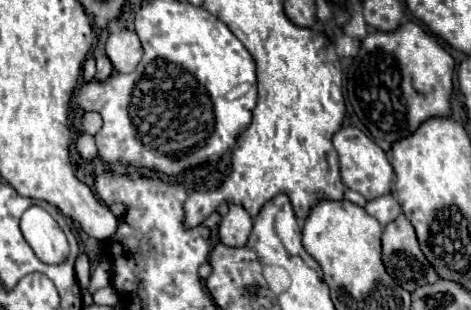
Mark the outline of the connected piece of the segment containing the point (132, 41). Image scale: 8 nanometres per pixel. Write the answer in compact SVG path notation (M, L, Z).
M122 29L108 35L106 41L106 55L110 57L112 65L120 73L130 73L142 59L142 45L134 31Z

